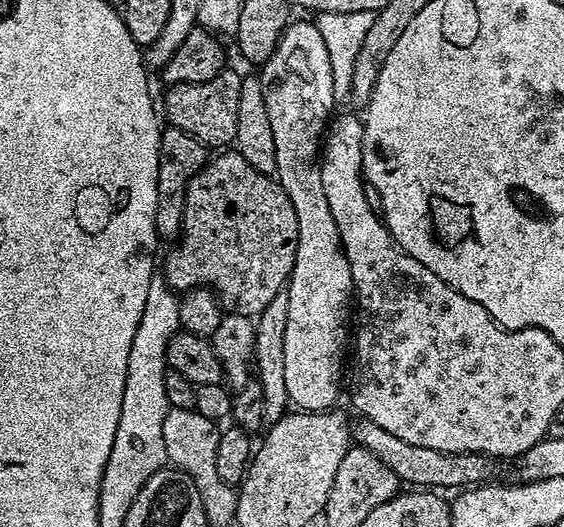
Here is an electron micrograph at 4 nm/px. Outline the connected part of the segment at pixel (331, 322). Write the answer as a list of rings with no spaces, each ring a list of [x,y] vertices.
[[[289,21],[287,28],[282,32],[274,52],[259,67],[258,77],[262,84],[262,96],[266,96],[266,113],[270,115],[270,128],[274,131],[274,160],[276,161],[276,173],[274,175],[290,204],[294,204],[294,216],[298,216],[298,252],[294,260],[292,276],[288,279],[286,293],[290,300],[290,308],[286,315],[286,345],[285,345],[285,363],[286,363],[286,392],[288,393],[289,403],[297,411],[307,412],[310,410],[330,410],[337,405],[336,397],[340,394],[340,381],[345,381],[346,370],[344,374],[344,353],[350,350],[350,326],[348,330],[348,321],[354,318],[354,291],[352,288],[352,277],[350,276],[350,264],[346,260],[346,252],[342,248],[342,240],[338,236],[338,224],[334,224],[334,216],[330,212],[330,204],[326,200],[326,195],[322,189],[322,172],[318,161],[322,149],[322,135],[333,117],[337,100],[334,98],[334,81],[331,75],[329,53],[326,52],[325,41],[316,27],[315,21],[296,22]]]

